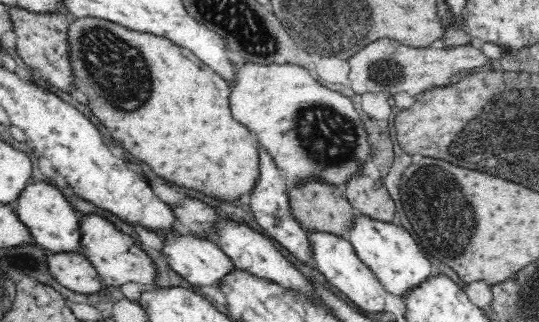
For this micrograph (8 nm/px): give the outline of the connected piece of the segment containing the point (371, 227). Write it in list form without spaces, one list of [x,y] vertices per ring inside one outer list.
[[[360,212],[354,214],[347,239],[352,243],[359,259],[370,267],[381,285],[392,294],[403,294],[426,280],[433,272],[426,254],[418,249],[418,243],[407,228],[386,221],[378,221]]]

